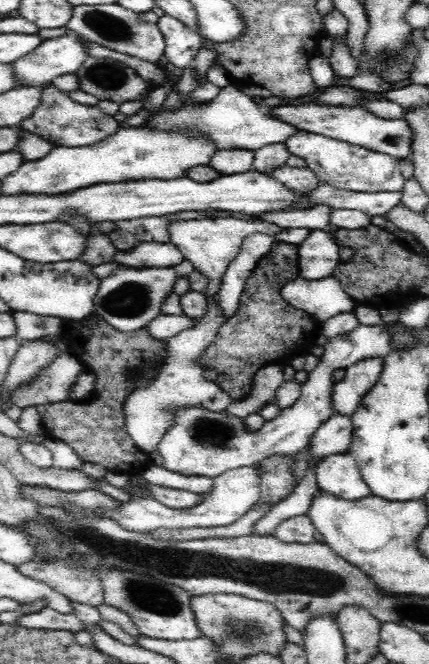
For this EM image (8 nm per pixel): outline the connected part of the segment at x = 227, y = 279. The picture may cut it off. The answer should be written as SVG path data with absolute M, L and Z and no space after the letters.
M255 232L244 238L240 252L230 262L222 282L215 294L215 299L221 308L223 318L230 318L236 314L240 296L248 276L252 276L252 270L260 259L272 248L275 238L269 234Z

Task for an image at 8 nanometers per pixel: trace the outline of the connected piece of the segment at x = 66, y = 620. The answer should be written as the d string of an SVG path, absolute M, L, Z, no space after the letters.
M47 607L40 612L28 613L28 616L20 614L14 624L24 629L66 630L73 633L86 628L73 613L64 614Z

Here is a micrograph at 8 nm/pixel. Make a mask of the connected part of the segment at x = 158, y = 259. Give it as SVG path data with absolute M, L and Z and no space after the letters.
M139 242L136 248L122 252L116 250L116 256L111 262L120 264L122 268L172 268L178 266L184 255L175 244L160 244L156 242Z

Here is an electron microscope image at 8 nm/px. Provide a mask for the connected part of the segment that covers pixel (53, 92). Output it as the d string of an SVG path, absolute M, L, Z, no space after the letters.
M48 85L48 88L41 88L41 91L40 106L32 112L32 116L28 116L26 120L20 122L18 129L37 134L55 147L91 146L100 140L105 140L121 127L113 115L102 112L98 105L92 106L74 102L68 94L53 85Z

